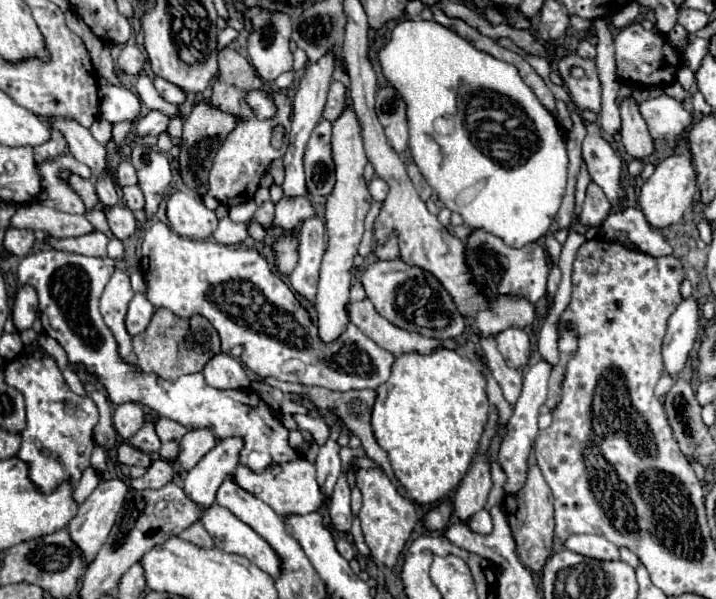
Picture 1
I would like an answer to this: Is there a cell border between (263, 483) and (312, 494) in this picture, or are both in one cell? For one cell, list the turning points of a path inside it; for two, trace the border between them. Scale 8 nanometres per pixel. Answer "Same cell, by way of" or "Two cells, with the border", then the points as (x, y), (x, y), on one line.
Same cell, by way of (266, 484)

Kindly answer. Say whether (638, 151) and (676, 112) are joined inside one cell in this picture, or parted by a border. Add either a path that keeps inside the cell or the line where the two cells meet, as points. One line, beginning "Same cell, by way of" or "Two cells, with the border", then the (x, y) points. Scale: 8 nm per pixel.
Two cells, with the border (639, 104), (639, 112), (641, 112), (643, 118), (645, 119), (645, 122), (647, 122), (649, 134), (654, 138), (654, 140)

